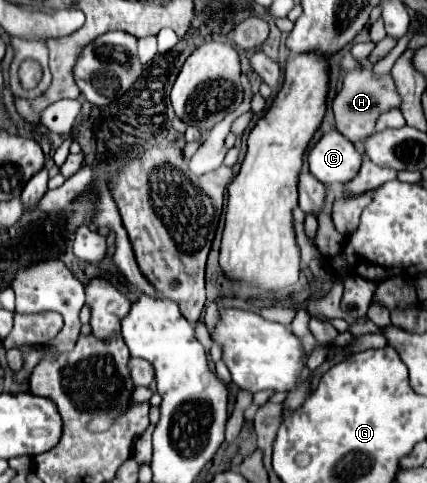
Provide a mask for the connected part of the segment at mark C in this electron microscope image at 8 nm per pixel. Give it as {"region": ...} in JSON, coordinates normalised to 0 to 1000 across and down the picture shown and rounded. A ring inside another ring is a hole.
{"region":[[[785,267],[752,280],[752,288],[728,304],[719,329],[724,354],[766,387],[822,375],[845,346],[845,317]]]}

